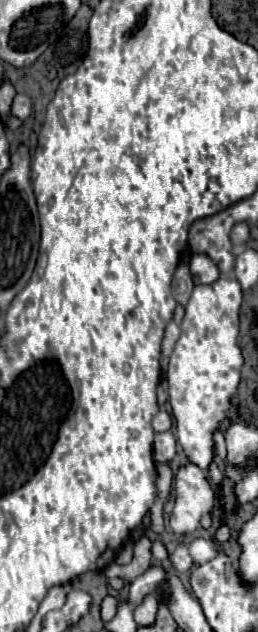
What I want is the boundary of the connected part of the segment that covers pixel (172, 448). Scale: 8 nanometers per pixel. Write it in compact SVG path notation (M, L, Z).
M172 432L156 434L152 450L154 450L154 460L156 462L170 462L174 458L174 454L176 454L176 438L174 438L174 434Z

